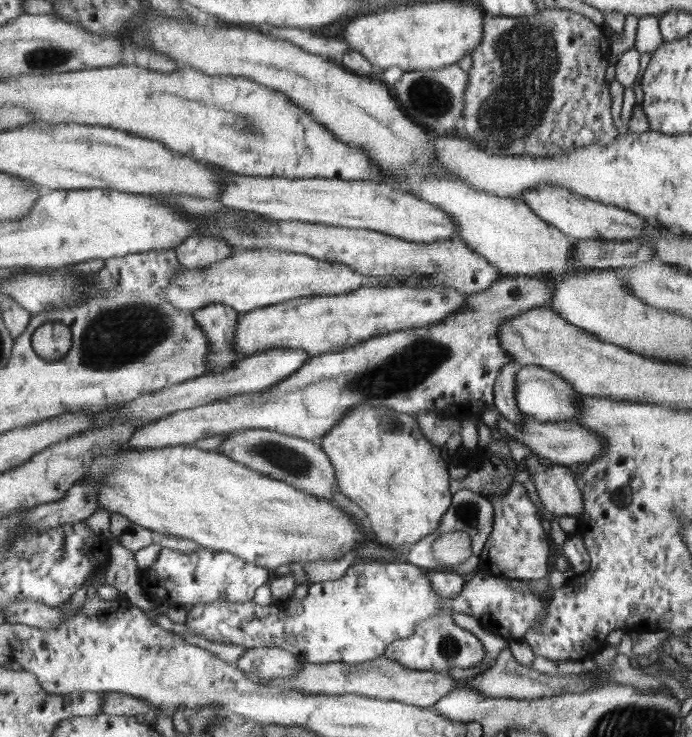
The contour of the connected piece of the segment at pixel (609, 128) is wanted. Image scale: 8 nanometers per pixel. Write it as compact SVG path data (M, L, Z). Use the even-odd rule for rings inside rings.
M541 7L534 14L527 17L500 17L485 13L485 32L481 45L474 50L472 69L466 71L469 76L468 89L465 91L465 113L463 114L464 130L468 137L480 144L485 150L492 154L504 154L510 146L510 156L513 154L528 155L534 158L539 156L557 156L557 154L568 154L584 146L601 144L608 146L619 135L618 128L614 126L612 114L610 114L610 94L608 94L608 82L606 74L611 70L608 63L610 50L614 46L608 46L609 39L604 36L602 27L595 25L592 20L584 15L575 13L570 9L546 9Z

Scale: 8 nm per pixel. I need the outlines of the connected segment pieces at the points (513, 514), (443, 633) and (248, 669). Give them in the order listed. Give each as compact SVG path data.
M519 481L513 482L510 485L509 492L501 494L499 497L494 497L491 500L494 515L493 530L488 538L488 542L482 550L480 556L479 566L482 572L490 573L491 575L505 578L505 579L520 579L520 580L534 580L544 578L550 572L550 538L542 526L544 522L544 510L538 508L526 488Z
M436 614L419 622L412 636L394 641L383 655L402 664L402 667L410 668L410 671L448 673L454 668L469 669L478 666L484 660L485 650L480 640L471 632L460 628L450 615Z
M283 648L248 649L236 662L237 668L255 680L290 679L301 673L302 663Z

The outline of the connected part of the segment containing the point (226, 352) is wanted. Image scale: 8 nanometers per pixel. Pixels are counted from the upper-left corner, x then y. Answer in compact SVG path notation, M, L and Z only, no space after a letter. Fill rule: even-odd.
M225 304L206 305L193 312L209 339L209 373L224 373L246 358L236 349L238 312Z

